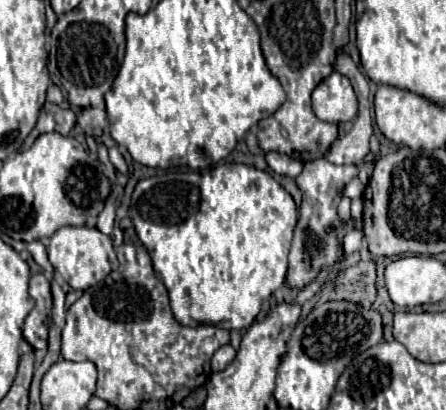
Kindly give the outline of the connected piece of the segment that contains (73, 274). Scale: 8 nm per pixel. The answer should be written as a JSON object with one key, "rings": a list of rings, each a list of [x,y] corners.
{"rings":[[[60,227],[52,237],[48,245],[48,259],[54,265],[56,273],[62,275],[62,279],[72,289],[88,289],[94,287],[112,271],[112,265],[116,263],[116,253],[112,247],[112,239],[104,233],[100,233],[96,227]]]}

